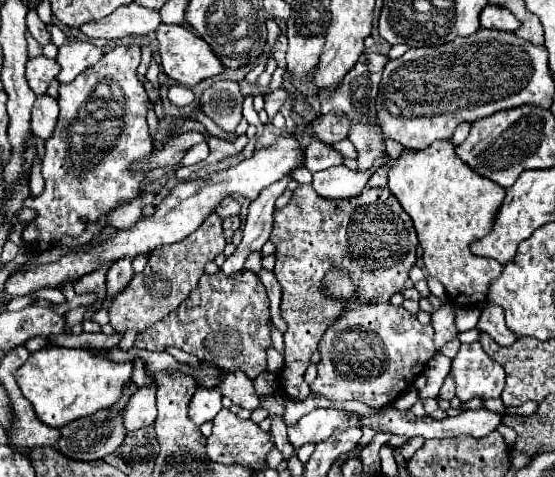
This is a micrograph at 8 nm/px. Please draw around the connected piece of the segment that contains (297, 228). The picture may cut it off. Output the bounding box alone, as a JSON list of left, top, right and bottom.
[270,184,418,400]

